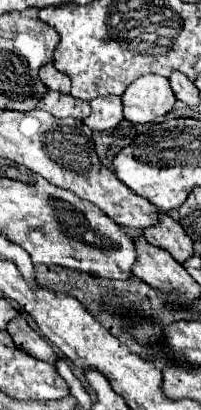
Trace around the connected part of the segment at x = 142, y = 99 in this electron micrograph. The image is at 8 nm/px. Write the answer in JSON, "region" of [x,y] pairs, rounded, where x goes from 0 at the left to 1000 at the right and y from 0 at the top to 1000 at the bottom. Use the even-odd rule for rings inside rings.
{"region":[[[711,183],[632,212],[602,246],[632,295],[751,300],[861,266],[871,232],[841,212],[841,193],[791,183]]]}

